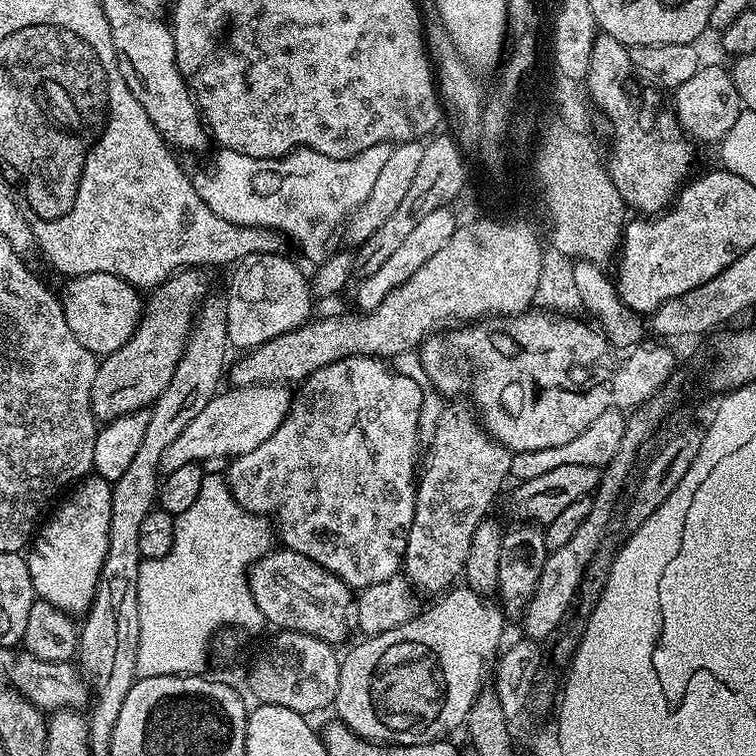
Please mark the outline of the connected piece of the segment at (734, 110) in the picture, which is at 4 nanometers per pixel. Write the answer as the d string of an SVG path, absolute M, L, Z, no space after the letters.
M705 63L687 82L675 88L673 96L676 97L670 100L670 107L676 113L681 130L693 142L701 140L704 144L715 145L723 140L726 134L730 134L730 126L738 122L742 111L731 71L727 67L719 68L716 64Z

